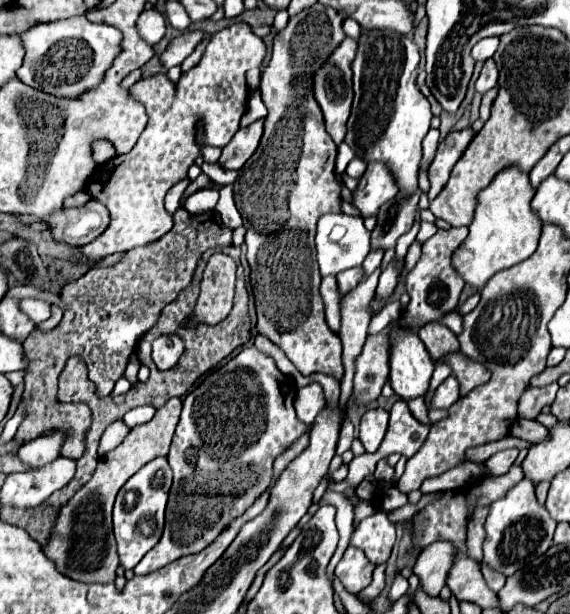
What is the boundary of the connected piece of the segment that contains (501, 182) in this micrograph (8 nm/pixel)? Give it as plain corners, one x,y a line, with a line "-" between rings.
510,166
498,172
490,186
478,194
474,220
468,226
470,232
452,256
454,268
462,274
466,284
482,288
492,274
526,260
536,250
542,222
530,206
534,192
528,174
518,166

